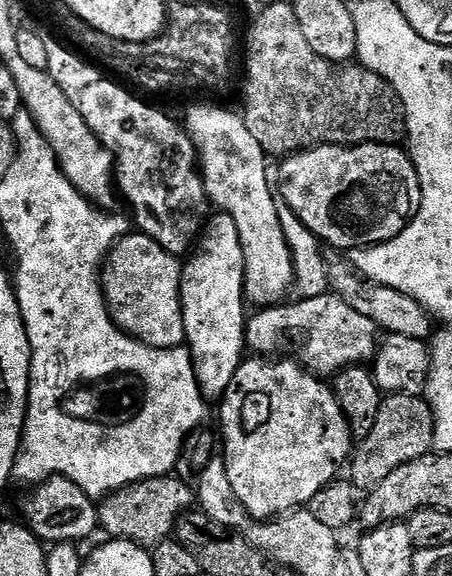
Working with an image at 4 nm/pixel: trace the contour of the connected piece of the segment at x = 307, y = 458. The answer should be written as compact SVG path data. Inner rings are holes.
M292 358L242 360L219 407L221 436L225 439L223 459L227 466L227 482L231 482L235 498L243 502L246 512L255 520L272 520L286 512L304 509L311 498L323 490L323 486L338 479L340 472L337 471L344 464L346 467L350 459L355 441L332 387L324 379L305 371Z

